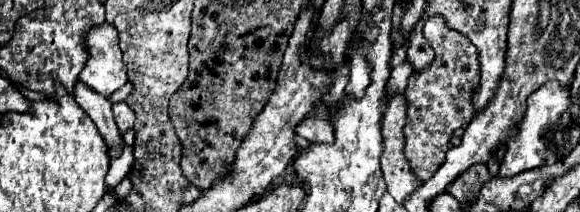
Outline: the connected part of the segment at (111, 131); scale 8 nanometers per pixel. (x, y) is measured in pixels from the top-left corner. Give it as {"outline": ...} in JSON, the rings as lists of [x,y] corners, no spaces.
{"outline":[[[76,82],[74,86],[74,100],[76,104],[92,118],[92,122],[96,124],[96,128],[100,130],[102,138],[106,140],[108,148],[110,148],[110,156],[118,158],[120,150],[122,150],[122,140],[112,116],[112,104],[108,100],[104,100],[104,96],[96,96],[96,92],[92,92],[92,88],[88,88],[86,84]]]}

